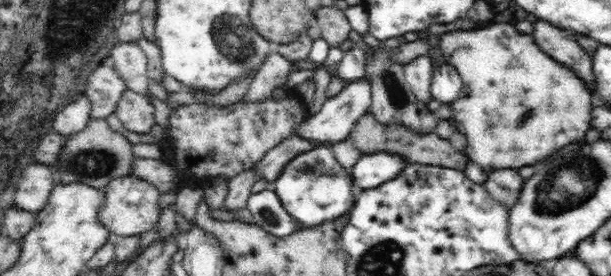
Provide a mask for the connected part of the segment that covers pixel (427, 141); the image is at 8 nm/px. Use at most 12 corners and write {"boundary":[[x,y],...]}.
{"boundary":[[371,112],[348,138],[362,154],[462,170],[463,151],[437,133],[383,125]]}

